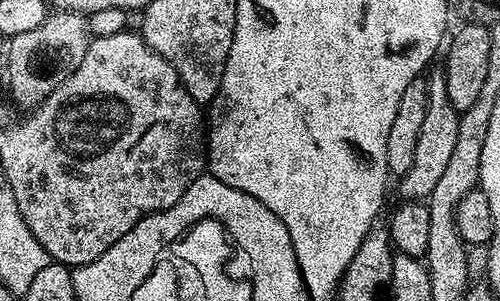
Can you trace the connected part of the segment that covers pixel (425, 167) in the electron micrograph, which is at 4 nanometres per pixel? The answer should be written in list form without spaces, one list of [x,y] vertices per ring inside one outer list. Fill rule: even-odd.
[[[429,72],[426,77],[428,102],[426,103],[426,115],[418,135],[418,147],[414,147],[414,163],[410,163],[410,171],[406,171],[399,178],[401,198],[404,199],[426,199],[432,194],[439,177],[446,171],[458,139],[461,110],[456,109],[454,103],[450,103],[443,72],[431,73]]]

